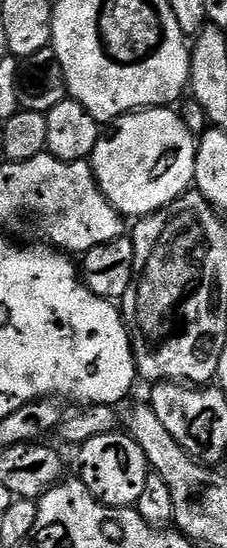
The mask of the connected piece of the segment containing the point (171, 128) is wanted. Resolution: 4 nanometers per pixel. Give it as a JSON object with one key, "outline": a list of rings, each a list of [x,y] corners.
{"outline":[[[173,107],[138,109],[135,113],[124,113],[102,132],[91,158],[93,174],[97,177],[97,185],[105,198],[126,219],[152,217],[184,193],[190,192],[195,175],[198,138],[195,133],[193,137],[192,131],[185,126],[184,119],[176,113],[177,111]]]}

